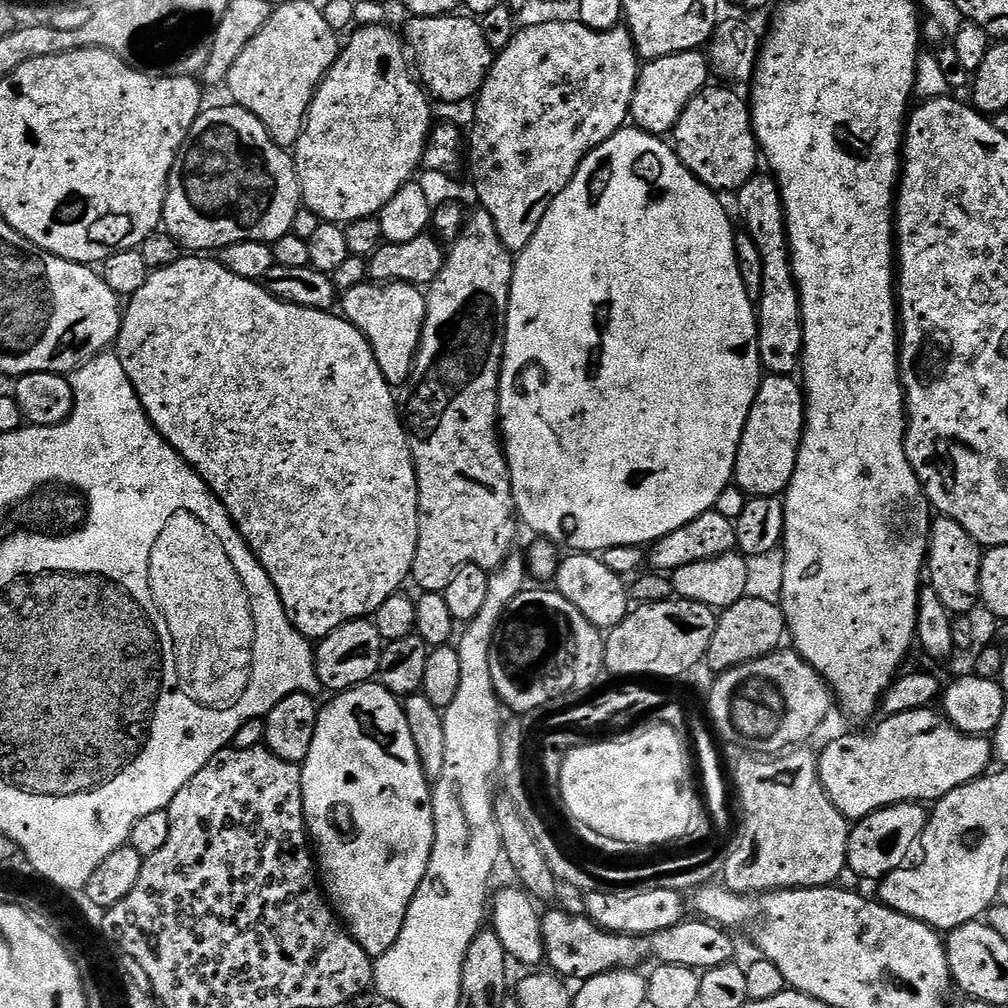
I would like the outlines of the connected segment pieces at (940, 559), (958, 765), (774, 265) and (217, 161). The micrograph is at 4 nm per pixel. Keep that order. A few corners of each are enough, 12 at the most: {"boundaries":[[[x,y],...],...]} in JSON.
{"boundaries":[[[937,515],[926,580],[953,614],[977,607],[985,549]],[[935,707],[818,752],[849,822],[940,800],[993,763]],[[740,187],[743,231],[762,254],[760,367],[792,376],[804,327],[780,187]],[[205,107],[168,173],[181,249],[272,244],[302,207],[293,153]]]}

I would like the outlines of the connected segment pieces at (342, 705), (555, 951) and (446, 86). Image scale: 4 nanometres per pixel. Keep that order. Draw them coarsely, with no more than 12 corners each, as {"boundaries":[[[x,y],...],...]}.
{"boundaries":[[[333,695],[300,770],[322,891],[386,954],[434,846],[403,703]],[[545,911],[547,967],[583,982],[636,970],[649,937],[607,932],[583,914]],[[412,16],[402,39],[433,101],[479,96],[494,59],[479,19]]]}

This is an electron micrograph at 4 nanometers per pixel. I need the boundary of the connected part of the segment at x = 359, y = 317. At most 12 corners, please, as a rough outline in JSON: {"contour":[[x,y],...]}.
{"contour":[[401,280],[346,290],[338,308],[382,378],[412,375],[427,295]]}

